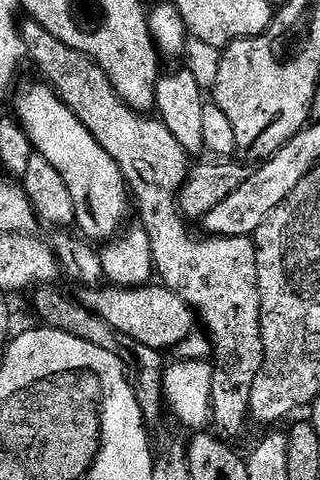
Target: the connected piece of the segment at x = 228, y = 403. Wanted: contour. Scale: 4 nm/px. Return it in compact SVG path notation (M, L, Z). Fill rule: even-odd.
M26 19L24 23L20 25L20 30L21 39L24 40L27 49L28 59L31 61L31 64L33 60L34 66L41 71L40 79L48 84L49 87L57 93L58 98L77 115L79 122L83 122L83 126L87 126L87 130L91 130L91 134L97 139L99 146L103 146L103 150L107 150L107 154L111 154L111 158L115 158L115 162L123 174L132 199L135 201L135 212L141 215L139 227L143 230L147 230L147 238L151 238L153 267L159 280L161 276L160 283L164 285L164 287L170 288L179 298L183 298L183 302L187 302L190 308L192 308L194 313L199 317L200 323L201 320L205 323L205 325L203 325L204 331L207 333L209 339L213 341L213 359L211 361L213 377L211 378L210 396L210 410L212 412L211 424L212 427L215 426L218 428L216 431L220 433L222 437L230 438L229 436L239 435L245 428L245 420L248 421L250 419L249 403L251 402L251 386L259 374L261 363L265 357L265 351L263 350L263 334L261 333L261 295L259 294L259 278L257 277L257 248L254 246L252 239L248 236L210 235L208 238L205 238L209 240L196 240L195 237L189 236L189 232L185 228L181 228L177 232L177 220L179 221L179 179L177 180L177 176L181 176L180 178L188 177L191 167L190 153L185 152L183 146L179 146L179 141L175 139L175 134L171 134L171 130L167 130L167 126L160 118L154 118L152 115L136 112L135 110L131 110L131 106L124 104L124 102L117 97L117 92L111 86L107 74L103 74L103 70L97 67L95 61L88 60L83 54L79 54L79 50L75 50L71 46L64 44L59 38L55 38L55 34L48 32L46 28L44 28L42 24L37 23L36 20Z

